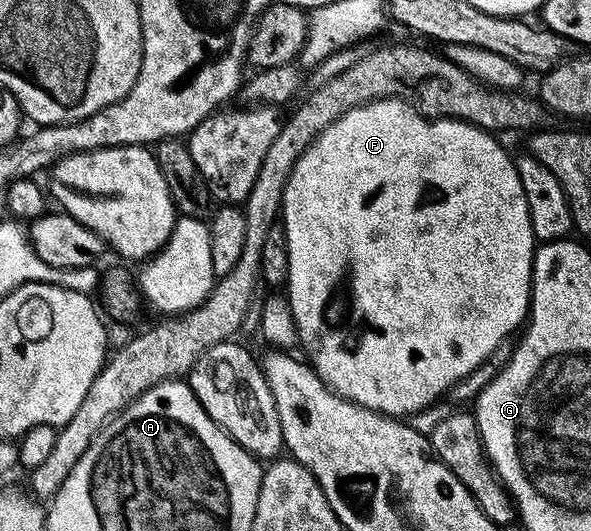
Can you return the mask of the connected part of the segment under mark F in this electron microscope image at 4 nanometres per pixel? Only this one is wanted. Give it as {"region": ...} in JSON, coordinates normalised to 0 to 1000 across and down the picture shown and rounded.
{"region":[[[638,188],[582,215],[567,234],[555,237],[555,245],[548,245],[548,252],[541,252],[538,266],[511,292],[508,305],[501,305],[487,350],[481,358],[474,409],[474,418],[482,426],[484,446],[487,448],[487,493],[491,495],[491,525],[487,529],[491,550],[487,548],[487,563],[492,588],[499,599],[499,614],[504,618],[508,655],[519,663],[516,669],[521,672],[521,684],[530,693],[531,702],[569,744],[580,746],[584,753],[592,753],[597,761],[607,761],[631,776],[648,776],[650,782],[668,787],[689,787],[701,776],[717,774],[743,750],[753,748],[766,723],[778,719],[778,712],[785,712],[785,704],[799,704],[799,697],[805,697],[805,689],[812,689],[812,682],[819,682],[826,674],[826,667],[832,667],[832,659],[839,659],[839,652],[851,648],[870,623],[875,627],[885,616],[897,586],[897,527],[904,520],[907,454],[897,405],[893,403],[893,373],[887,373],[887,350],[880,350],[880,328],[876,326],[871,296],[868,292],[863,296],[829,256],[834,254],[827,247],[805,241],[800,234],[788,234],[783,226],[723,226],[721,220],[712,218],[704,205],[684,194],[682,188]]]}

